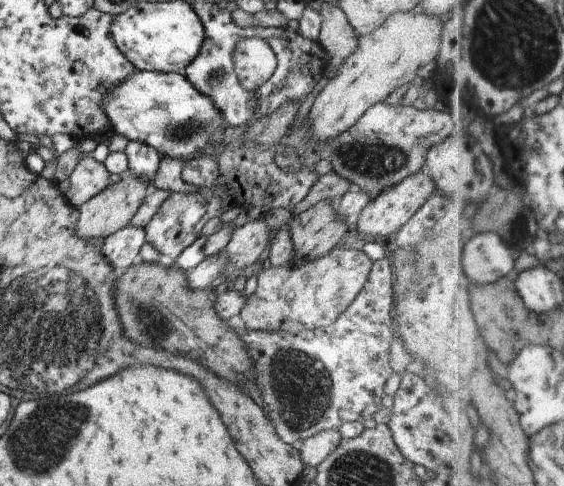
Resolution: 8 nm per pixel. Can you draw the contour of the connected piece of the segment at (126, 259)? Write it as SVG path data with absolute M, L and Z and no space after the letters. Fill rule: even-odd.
M128 225L104 239L102 255L113 268L128 269L139 261L138 253L145 242L145 228Z

